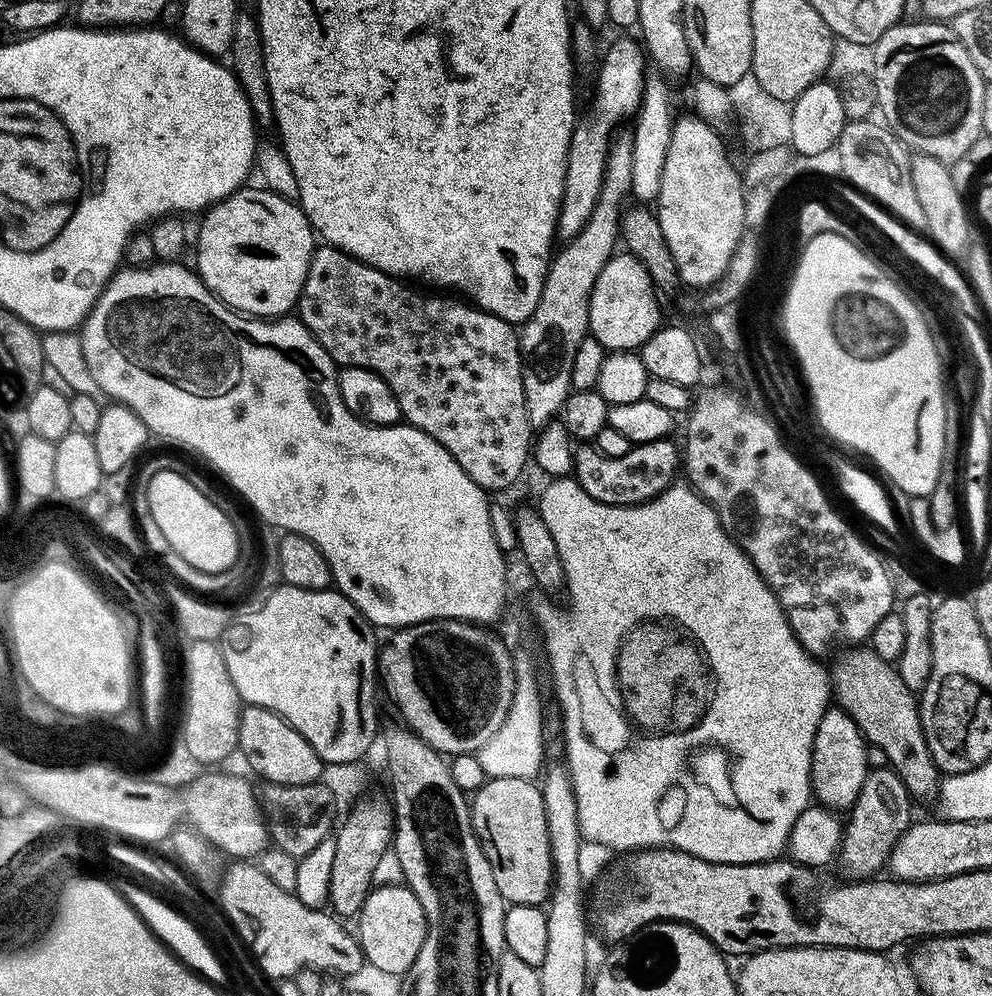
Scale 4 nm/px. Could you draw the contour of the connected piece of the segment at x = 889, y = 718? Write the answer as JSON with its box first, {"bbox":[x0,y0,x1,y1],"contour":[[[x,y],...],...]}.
{"bbox":[830,646,940,799],"contour":[[[871,646],[849,648],[852,649],[842,653],[830,668],[830,692],[835,703],[854,718],[869,745],[882,748],[888,766],[898,774],[903,789],[918,798],[931,799],[938,790],[940,771],[921,730],[917,693],[902,682],[895,663],[878,658]]]}

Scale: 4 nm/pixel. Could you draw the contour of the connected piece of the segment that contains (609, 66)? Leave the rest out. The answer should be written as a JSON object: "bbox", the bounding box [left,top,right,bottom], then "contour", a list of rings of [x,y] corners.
{"bbox":[558,34,646,241],"contour":[[[628,34],[621,40],[616,40],[608,48],[608,53],[599,61],[600,73],[596,76],[596,97],[592,100],[592,121],[588,125],[577,127],[572,134],[570,150],[568,151],[568,161],[566,162],[566,182],[564,183],[564,197],[560,199],[560,218],[558,221],[558,236],[561,241],[572,240],[586,226],[594,206],[598,202],[600,193],[600,183],[604,177],[604,167],[608,161],[608,148],[614,133],[617,131],[616,124],[623,122],[627,116],[635,117],[640,111],[640,106],[644,98],[644,86],[646,75],[644,76],[644,58],[646,62],[646,52],[639,39],[631,40]]]}

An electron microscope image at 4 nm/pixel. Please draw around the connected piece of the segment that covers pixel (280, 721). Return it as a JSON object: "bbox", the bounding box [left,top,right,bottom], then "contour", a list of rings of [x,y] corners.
{"bbox":[238,707,326,786],"contour":[[[245,707],[240,714],[240,739],[238,748],[248,759],[248,764],[268,784],[281,784],[282,786],[306,786],[315,784],[326,771],[326,765],[320,755],[278,714],[265,708]]]}

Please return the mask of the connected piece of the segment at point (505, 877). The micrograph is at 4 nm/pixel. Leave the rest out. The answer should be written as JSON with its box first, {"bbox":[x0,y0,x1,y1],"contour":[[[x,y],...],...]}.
{"bbox":[470,776,553,905],"contour":[[[494,776],[485,780],[481,788],[471,797],[470,807],[472,810],[472,825],[480,840],[484,856],[490,862],[495,885],[498,886],[498,892],[502,898],[509,905],[543,905],[552,893],[553,869],[541,785],[529,778]]]}

